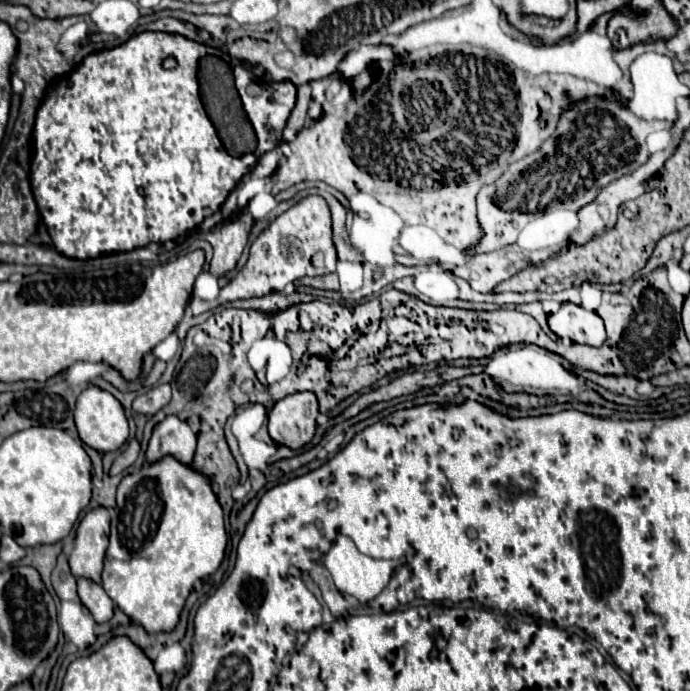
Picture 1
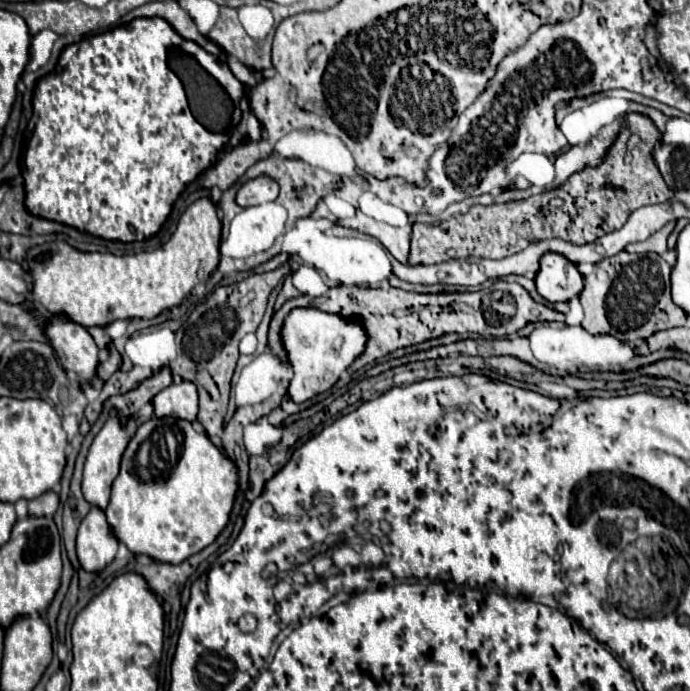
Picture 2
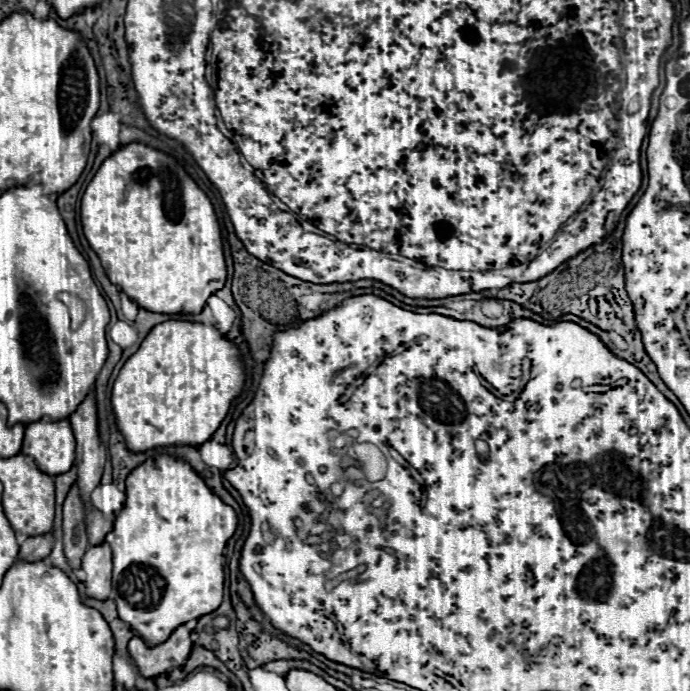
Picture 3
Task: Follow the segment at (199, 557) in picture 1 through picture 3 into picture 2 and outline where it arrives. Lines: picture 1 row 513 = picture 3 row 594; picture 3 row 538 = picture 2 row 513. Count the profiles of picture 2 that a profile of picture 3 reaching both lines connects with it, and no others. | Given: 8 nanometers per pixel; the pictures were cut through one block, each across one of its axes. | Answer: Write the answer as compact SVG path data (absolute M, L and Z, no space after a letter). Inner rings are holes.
M154 416L136 430L134 438L130 440L122 456L120 474L112 484L112 498L110 506L106 508L106 518L112 536L118 542L122 542L132 554L142 554L158 562L180 564L192 554L212 544L216 536L224 530L234 504L236 488L236 464L230 458L226 458L226 454L218 450L206 434L198 432L192 422L180 418Z

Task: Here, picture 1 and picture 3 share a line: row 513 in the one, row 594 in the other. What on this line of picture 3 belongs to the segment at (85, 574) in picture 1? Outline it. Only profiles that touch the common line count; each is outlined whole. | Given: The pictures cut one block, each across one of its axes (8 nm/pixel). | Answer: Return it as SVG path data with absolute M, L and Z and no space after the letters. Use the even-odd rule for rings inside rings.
M108 542L90 546L82 558L82 570L86 572L86 596L106 600L110 594L112 574L112 550Z

